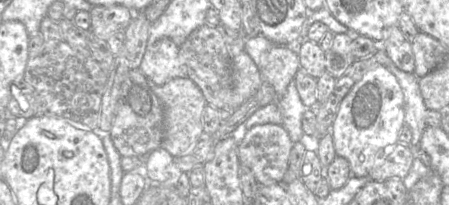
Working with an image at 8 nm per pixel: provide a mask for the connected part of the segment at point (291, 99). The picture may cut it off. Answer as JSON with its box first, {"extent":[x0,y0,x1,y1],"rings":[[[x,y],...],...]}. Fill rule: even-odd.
{"extent":[276,80,308,143],"rings":[[[294,80],[287,87],[285,95],[276,101],[280,107],[283,123],[293,143],[304,137],[302,117],[308,108],[302,103]]]}

